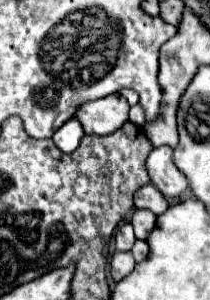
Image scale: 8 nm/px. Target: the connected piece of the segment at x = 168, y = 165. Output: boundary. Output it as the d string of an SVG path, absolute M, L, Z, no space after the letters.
M171 147L153 149L147 159L147 171L149 171L151 183L167 199L181 197L189 187L189 183L185 181L185 175L181 175L179 169L173 165L173 149Z

